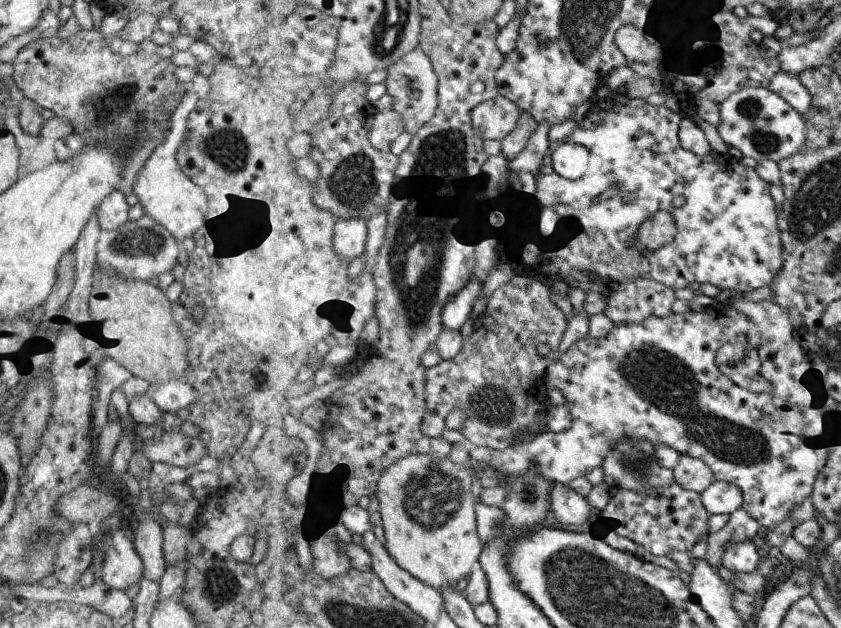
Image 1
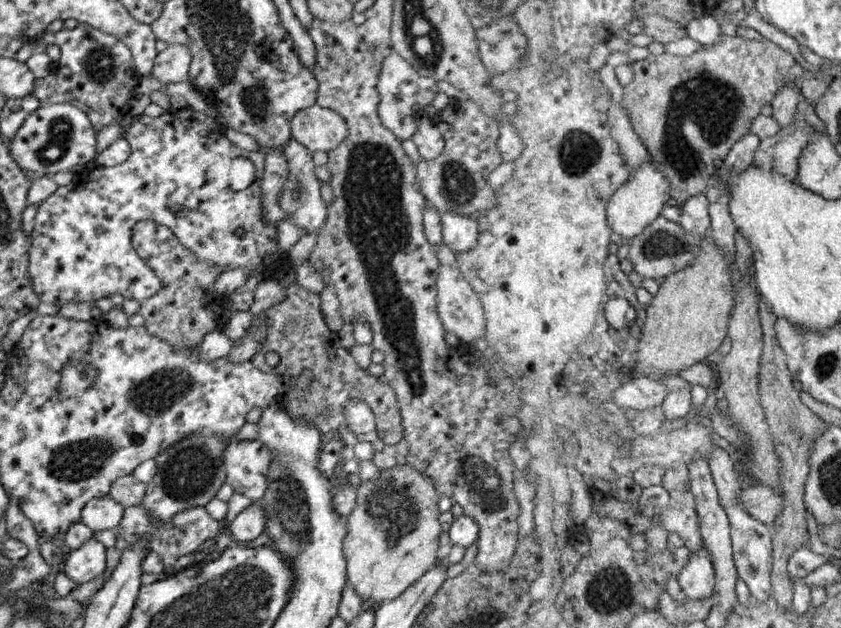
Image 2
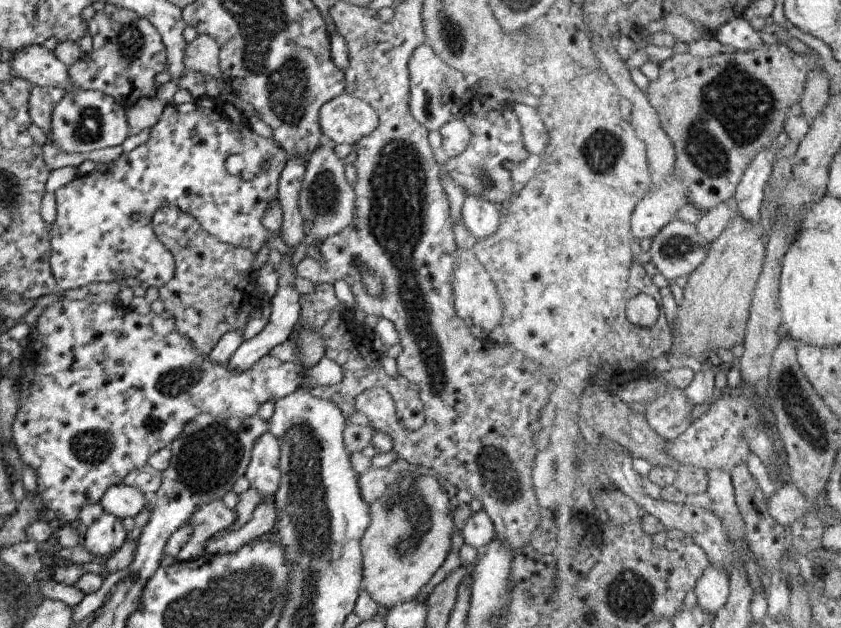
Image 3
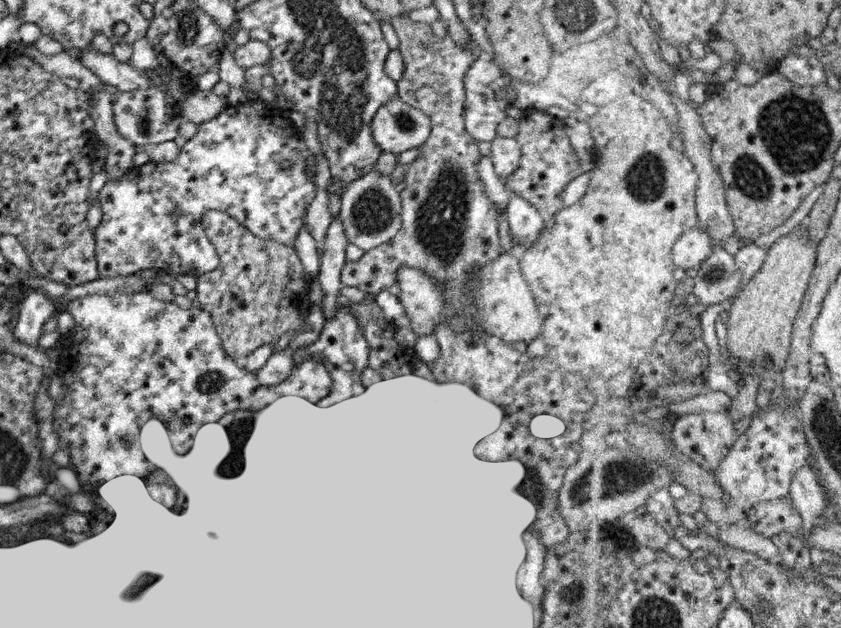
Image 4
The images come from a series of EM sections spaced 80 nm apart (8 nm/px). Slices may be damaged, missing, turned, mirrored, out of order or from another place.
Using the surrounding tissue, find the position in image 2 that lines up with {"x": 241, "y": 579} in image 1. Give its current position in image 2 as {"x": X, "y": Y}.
{"x": 583, "y": 581}

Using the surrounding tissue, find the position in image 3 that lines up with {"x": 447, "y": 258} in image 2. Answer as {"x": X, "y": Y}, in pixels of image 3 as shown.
{"x": 472, "y": 252}

